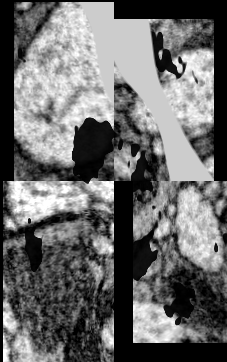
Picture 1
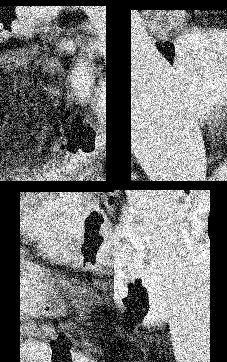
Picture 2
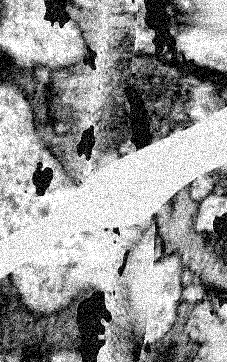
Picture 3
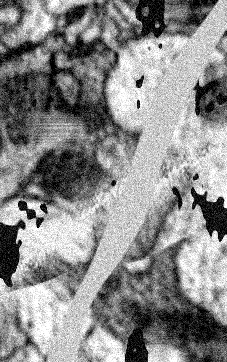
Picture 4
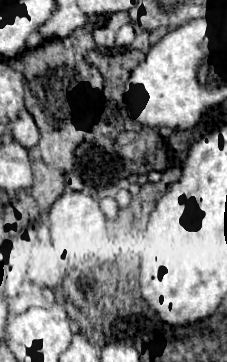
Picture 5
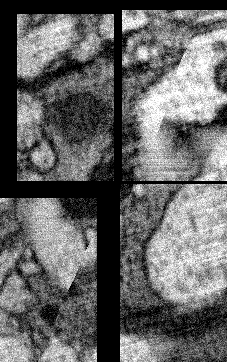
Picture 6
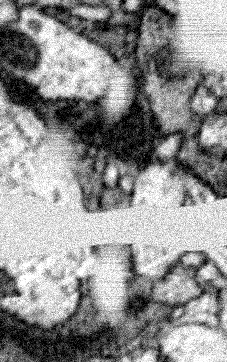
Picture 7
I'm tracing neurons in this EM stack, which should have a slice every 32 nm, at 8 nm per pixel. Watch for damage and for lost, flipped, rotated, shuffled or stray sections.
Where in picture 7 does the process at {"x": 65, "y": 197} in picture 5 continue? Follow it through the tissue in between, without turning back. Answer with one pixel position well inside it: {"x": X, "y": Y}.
{"x": 158, "y": 198}

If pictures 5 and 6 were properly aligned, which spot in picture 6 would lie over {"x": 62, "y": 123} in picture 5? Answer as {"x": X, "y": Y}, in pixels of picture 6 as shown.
{"x": 81, "y": 147}

